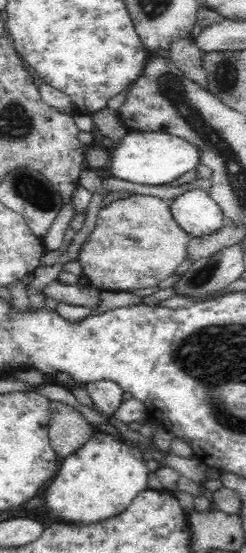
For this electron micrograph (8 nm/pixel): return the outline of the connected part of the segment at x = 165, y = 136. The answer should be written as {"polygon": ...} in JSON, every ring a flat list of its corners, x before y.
{"polygon":[[127,126,125,135,113,146,109,173,113,178,137,184,166,185,195,168,198,163,198,150,185,139,166,132,141,131]]}

